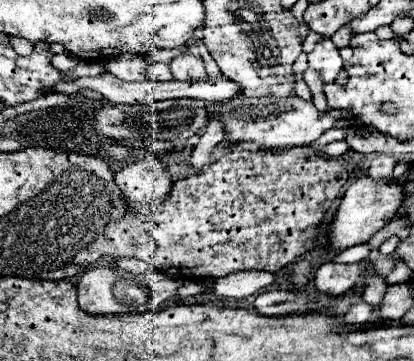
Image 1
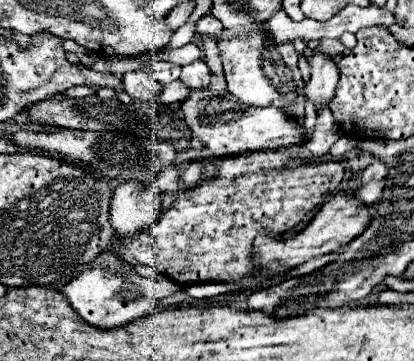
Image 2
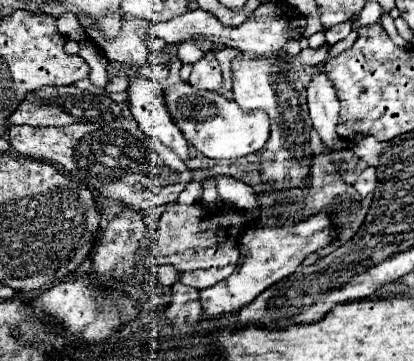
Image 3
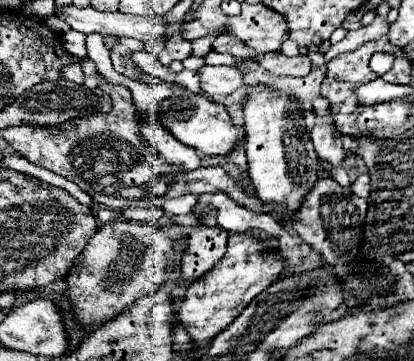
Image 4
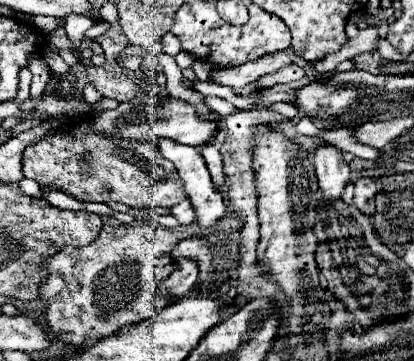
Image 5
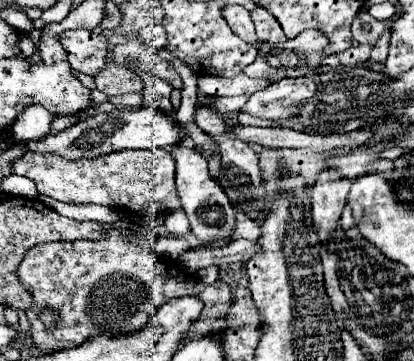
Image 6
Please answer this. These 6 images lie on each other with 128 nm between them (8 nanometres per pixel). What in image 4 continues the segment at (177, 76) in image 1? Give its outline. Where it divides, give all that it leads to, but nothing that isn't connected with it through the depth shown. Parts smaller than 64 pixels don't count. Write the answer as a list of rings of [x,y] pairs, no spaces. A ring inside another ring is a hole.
[[[204,66],[200,70],[200,88],[214,98],[224,98],[238,90],[244,82],[244,72],[238,66]]]

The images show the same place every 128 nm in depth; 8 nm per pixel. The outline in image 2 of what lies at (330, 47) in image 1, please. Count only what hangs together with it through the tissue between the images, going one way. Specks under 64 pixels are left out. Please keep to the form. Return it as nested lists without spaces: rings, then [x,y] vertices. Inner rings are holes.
[[[306,48],[304,56],[312,66],[312,78],[306,84],[304,92],[306,92],[306,98],[314,102],[316,112],[320,112],[334,98],[336,84],[338,84],[338,66],[332,62],[330,56],[316,54],[310,48]]]

